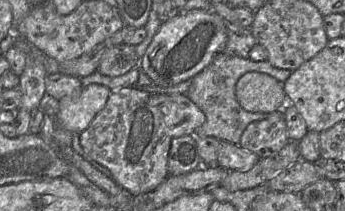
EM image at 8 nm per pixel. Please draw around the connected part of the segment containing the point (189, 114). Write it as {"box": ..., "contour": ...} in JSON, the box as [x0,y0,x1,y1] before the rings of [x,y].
{"box":[80,87,206,195],"contour":[[[131,87],[111,90],[104,108],[80,134],[80,145],[95,162],[106,167],[116,184],[132,195],[150,193],[168,176],[168,155],[173,138],[190,135],[206,121],[204,112],[186,95],[154,94]]]}

